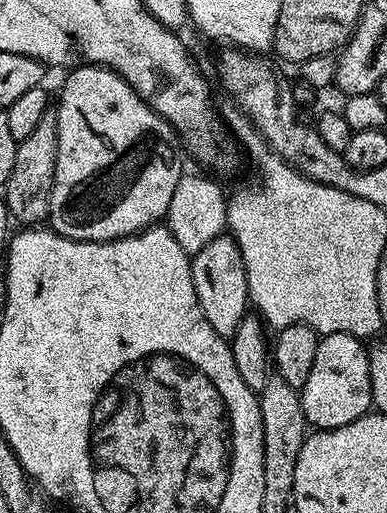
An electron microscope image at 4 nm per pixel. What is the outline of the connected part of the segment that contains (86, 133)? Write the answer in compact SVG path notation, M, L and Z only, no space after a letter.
M81 64L69 74L72 75L65 80L64 87L60 90L60 103L55 103L54 106L58 116L58 164L54 172L54 184L48 209L48 222L51 229L64 238L73 238L79 242L112 242L116 238L128 238L132 234L147 230L149 226L157 225L167 215L170 208L170 196L174 196L174 188L182 173L180 162L176 159L177 143L174 141L172 127L164 119L159 118L140 99L138 92L134 92L134 88L130 88L130 84L126 84L126 80L122 80L122 76L118 76L113 70L108 70L104 66Z

